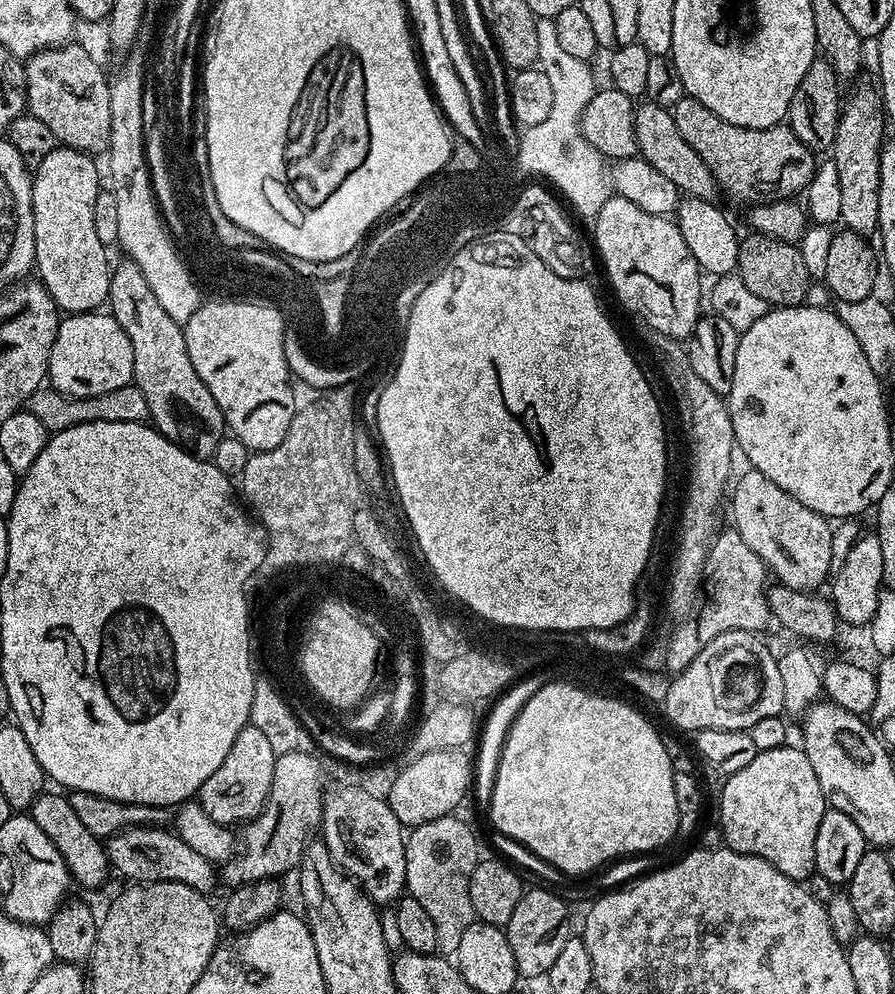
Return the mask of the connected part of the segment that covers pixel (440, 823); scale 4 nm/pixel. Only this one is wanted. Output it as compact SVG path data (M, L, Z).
M453 814L450 816L443 816L442 818L434 818L430 822L426 822L422 826L411 829L407 833L404 841L405 848L405 870L406 870L406 892L407 895L418 898L418 902L430 913L430 919L433 920L434 926L438 933L438 949L444 954L454 954L458 950L458 942L462 942L462 934L466 934L466 926L470 926L474 922L476 911L470 902L470 874L474 874L476 865L478 863L478 855L476 856L476 836L472 833L472 828L464 820L459 820L459 815Z

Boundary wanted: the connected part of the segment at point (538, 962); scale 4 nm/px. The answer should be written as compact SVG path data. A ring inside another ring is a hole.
M532 886L525 891L518 906L514 906L514 914L510 914L506 931L516 970L521 977L547 977L550 966L554 966L562 946L566 946L566 942L573 935L572 928L568 925L568 908L564 903L565 897Z

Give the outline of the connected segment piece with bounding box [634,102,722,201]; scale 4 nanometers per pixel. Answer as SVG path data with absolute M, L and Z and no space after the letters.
M651 102L639 105L634 118L634 134L639 159L650 162L650 166L659 170L669 182L674 182L674 186L680 189L684 196L715 201L716 195L721 195L722 189L716 183L714 174L710 174L710 166L706 166L706 162L698 158L694 146L690 146L690 142L686 142L686 138L678 134L678 126L674 126L674 118L669 109Z

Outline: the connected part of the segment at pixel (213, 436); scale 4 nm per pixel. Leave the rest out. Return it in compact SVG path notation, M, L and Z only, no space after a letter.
M127 258L112 268L112 281L106 301L110 314L126 330L130 346L134 346L134 374L136 387L146 394L146 406L156 431L168 440L185 448L192 456L210 458L216 444L226 435L224 412L214 402L210 390L198 378L190 357L186 354L185 339L180 338L181 325L162 310L146 274Z

